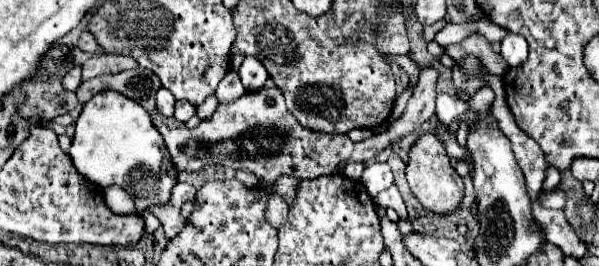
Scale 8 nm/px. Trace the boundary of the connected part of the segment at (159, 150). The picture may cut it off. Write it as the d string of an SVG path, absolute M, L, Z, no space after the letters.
M104 90L84 104L68 154L86 180L102 188L126 188L138 214L168 204L172 188L178 184L178 170L168 156L162 134L152 124L152 116L140 104L114 90Z

